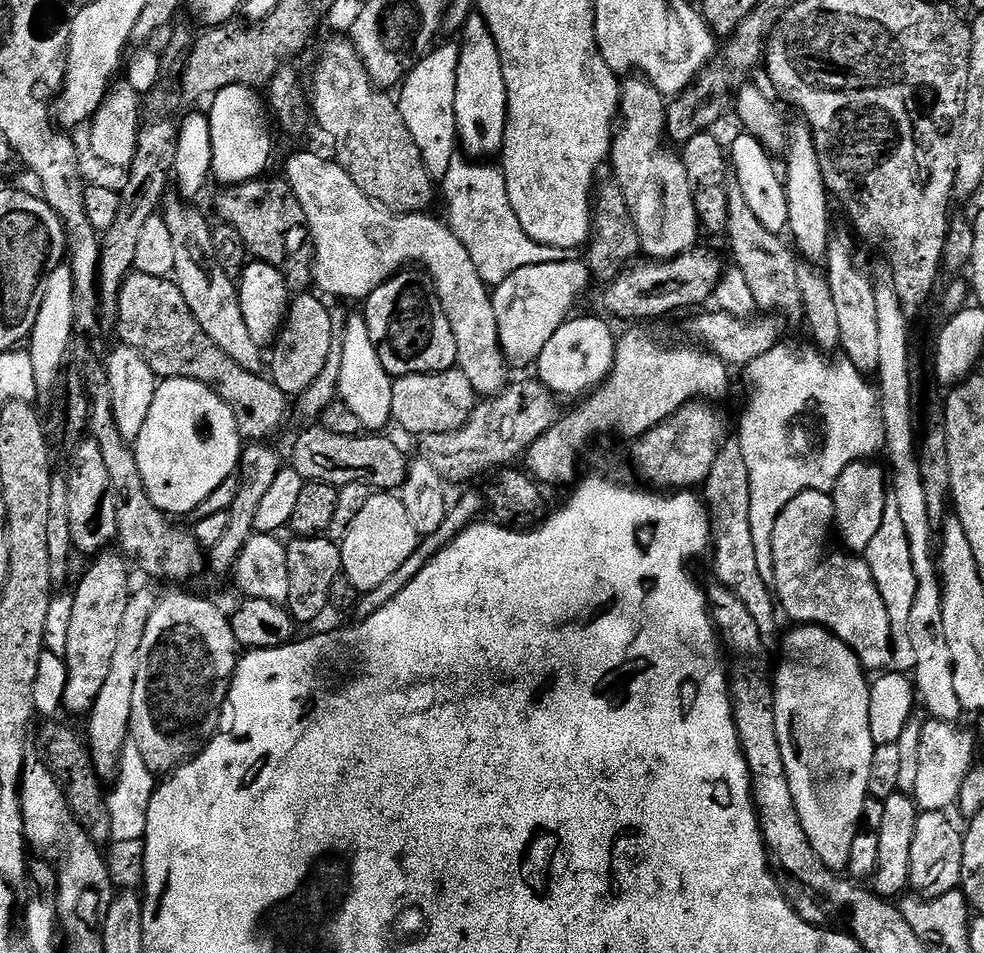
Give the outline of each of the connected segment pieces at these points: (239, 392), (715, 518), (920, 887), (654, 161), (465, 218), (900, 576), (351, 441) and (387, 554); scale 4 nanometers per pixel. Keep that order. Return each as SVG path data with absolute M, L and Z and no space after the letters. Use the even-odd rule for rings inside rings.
M135 270L130 273L120 288L114 323L120 335L119 343L125 348L138 350L157 378L186 378L213 388L222 402L230 406L241 441L264 442L269 439L267 436L279 430L284 420L286 393L267 375L242 370L234 358L218 350L218 346L206 338L206 330L198 326L194 314L190 314L182 290L178 290L171 279L154 278Z
M729 439L721 447L712 475L703 485L702 499L708 508L708 521L712 527L710 557L716 571L715 579L729 588L742 606L746 606L754 622L758 622L760 633L772 638L776 632L778 601L770 585L762 582L762 574L758 574L758 554L754 550L754 537L750 534L750 470L746 470L746 458L742 458L739 439Z
M947 811L920 812L914 826L914 846L910 846L910 878L909 889L922 900L942 898L942 894L950 894L960 888L962 878L962 850L964 849L964 832L948 817Z
M628 79L622 84L610 168L612 164L612 172L616 175L613 176L614 183L622 190L628 213L638 230L641 253L654 260L673 260L675 256L697 247L701 213L694 202L683 159L677 153L675 156L671 152L673 149L666 143L666 97L646 79Z
M457 154L450 158L450 170L446 170L442 181L444 204L448 207L446 223L458 242L466 246L482 282L495 286L506 282L506 278L510 278L514 270L522 270L522 266L569 259L569 249L534 242L534 238L522 230L514 206L510 206L510 194L506 194L504 169L499 163L492 163L496 162L477 162L467 155Z
M890 498L886 502L886 510L882 514L882 526L878 526L878 534L874 534L870 542L866 559L870 566L870 574L882 594L882 602L886 602L886 614L890 614L893 650L891 671L911 673L916 663L914 662L914 642L910 642L908 627L910 626L910 609L914 607L916 579L914 578L914 562L910 562L910 542L906 538L902 514L898 510L896 500Z
M323 426L308 428L292 444L291 467L305 482L347 486L350 483L367 484L372 490L399 490L408 477L410 456L407 456L384 434L359 434L343 437Z
M372 494L354 522L350 523L346 543L340 557L344 563L343 575L348 577L360 593L368 594L380 588L416 552L416 543L422 538L410 523L410 514L396 494Z

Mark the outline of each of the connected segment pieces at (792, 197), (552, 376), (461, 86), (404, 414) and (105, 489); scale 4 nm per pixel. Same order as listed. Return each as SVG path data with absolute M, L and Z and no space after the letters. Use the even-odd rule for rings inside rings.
M796 118L793 124L787 125L786 131L788 134L786 145L788 176L786 172L786 179L784 180L784 193L788 199L788 227L786 232L795 251L801 257L806 258L807 263L820 266L827 261L828 243L834 239L831 224L832 208L828 205L830 193L822 178L822 166L818 162L818 150L814 146L814 134L808 125L808 121L803 118Z
M584 316L581 320L569 318L546 342L538 361L538 379L540 383L550 389L553 394L560 392L564 396L580 396L591 393L601 387L612 374L617 363L617 337L600 320L592 316ZM584 392L584 393L583 393Z
M479 14L469 15L462 29L464 37L458 40L458 86L454 98L456 131L463 151L472 158L492 158L504 146L506 122L508 121L508 91L502 78L502 62L494 34Z
M459 370L430 372L427 376L401 376L392 385L393 421L408 432L457 432L468 421L477 403L470 378Z
M84 438L77 444L80 445L73 450L72 457L68 460L68 472L66 471L66 510L70 510L70 538L73 549L77 553L85 552L88 558L92 558L103 553L111 545L108 543L116 540L118 518L114 518L114 498L110 498L110 477L98 442Z

